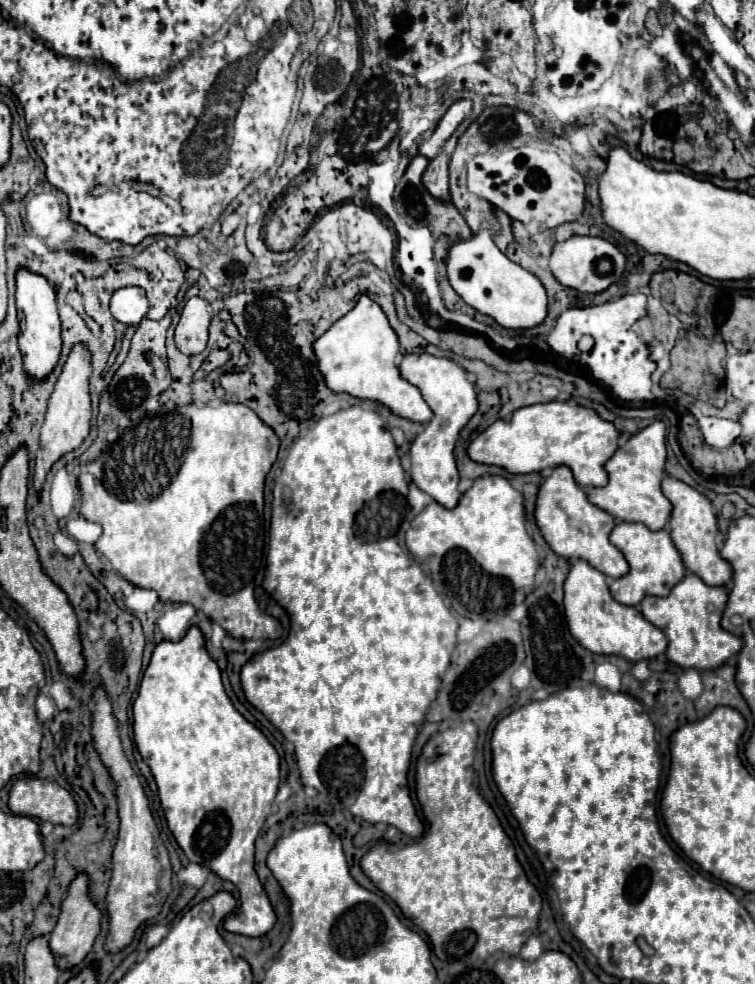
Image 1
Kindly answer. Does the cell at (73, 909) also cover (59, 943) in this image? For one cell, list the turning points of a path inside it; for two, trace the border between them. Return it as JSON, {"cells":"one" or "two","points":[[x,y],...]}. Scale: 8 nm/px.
{"cells":"one","points":[[76,931]]}

